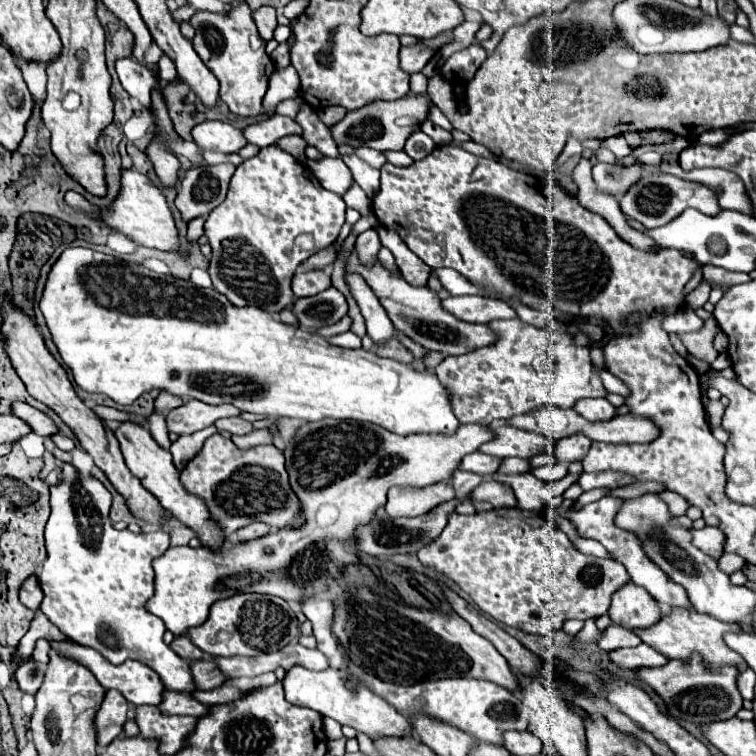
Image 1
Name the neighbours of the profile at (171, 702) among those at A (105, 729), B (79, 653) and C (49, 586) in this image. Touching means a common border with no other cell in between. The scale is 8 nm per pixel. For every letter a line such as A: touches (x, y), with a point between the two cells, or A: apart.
A: apart
B: touches (163, 698)
C: touches (178, 692)

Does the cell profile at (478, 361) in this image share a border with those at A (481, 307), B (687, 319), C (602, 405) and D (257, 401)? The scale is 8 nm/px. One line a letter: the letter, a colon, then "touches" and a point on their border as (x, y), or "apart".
A: touches (502, 319)
B: apart
C: touches (588, 397)
D: touches (451, 396)

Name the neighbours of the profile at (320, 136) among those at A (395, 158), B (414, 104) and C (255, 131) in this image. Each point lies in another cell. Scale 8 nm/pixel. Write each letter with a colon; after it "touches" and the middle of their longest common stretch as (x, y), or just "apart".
A: apart
B: touches (332, 136)
C: touches (300, 125)

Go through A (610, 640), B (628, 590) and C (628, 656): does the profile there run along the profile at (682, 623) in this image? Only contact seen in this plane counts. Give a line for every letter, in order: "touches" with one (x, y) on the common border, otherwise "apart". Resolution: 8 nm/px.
A: touches (636, 635)
B: touches (653, 623)
C: touches (656, 649)

